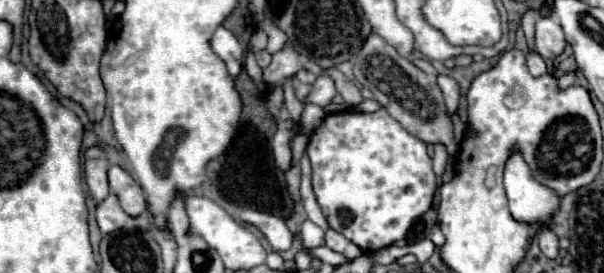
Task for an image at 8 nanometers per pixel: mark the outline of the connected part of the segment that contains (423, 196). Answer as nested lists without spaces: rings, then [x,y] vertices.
[[[385,108],[377,112],[339,112],[329,114],[323,124],[311,134],[307,144],[307,154],[311,162],[311,182],[317,202],[325,214],[329,228],[337,230],[353,244],[357,244],[365,254],[391,246],[393,242],[407,236],[413,220],[431,208],[433,194],[437,190],[437,178],[431,168],[431,158],[427,154],[427,144],[417,136],[409,134]]]

